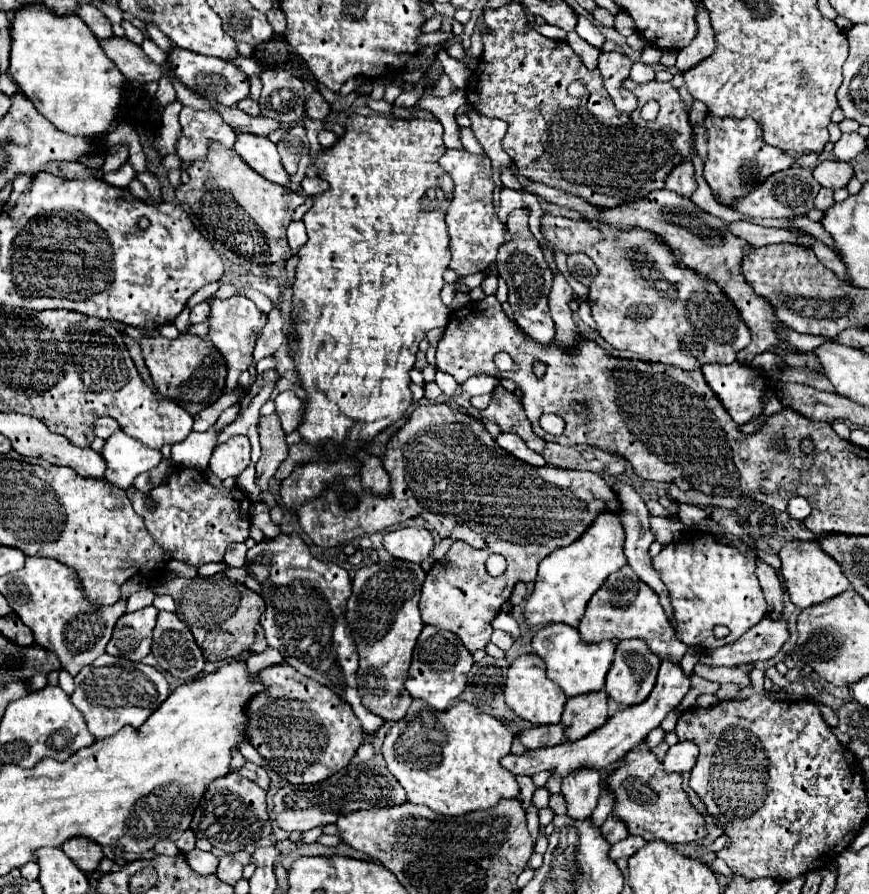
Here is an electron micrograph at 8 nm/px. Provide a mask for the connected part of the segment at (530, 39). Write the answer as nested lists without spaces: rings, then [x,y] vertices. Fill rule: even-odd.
[[[512,1],[500,9],[488,9],[484,13],[484,19],[490,27],[490,33],[482,37],[484,53],[480,65],[476,67],[476,71],[472,71],[472,77],[466,85],[468,105],[482,115],[496,117],[508,123],[508,133],[502,139],[502,147],[514,161],[520,175],[530,181],[546,183],[554,189],[564,189],[586,199],[592,205],[618,207],[622,203],[638,201],[654,189],[664,189],[664,181],[674,165],[680,165],[684,159],[692,161],[692,125],[680,93],[670,83],[650,81],[640,85],[627,78],[623,83],[625,88],[640,97],[638,109],[632,113],[618,113],[602,85],[602,73],[598,73],[598,69],[590,71],[566,41],[548,39],[536,29],[528,27],[526,13],[518,3]],[[576,79],[584,81],[588,87],[584,99],[572,99],[566,93],[566,87]],[[650,99],[656,99],[660,103],[660,113],[654,121],[644,121],[640,117],[640,109]]]

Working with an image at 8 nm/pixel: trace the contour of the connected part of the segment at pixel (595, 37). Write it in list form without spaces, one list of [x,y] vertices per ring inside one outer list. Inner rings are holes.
[[[584,19],[584,27],[576,27],[576,33],[594,47],[602,47],[602,43],[606,41],[604,35],[598,31],[598,27],[594,27],[588,19]]]

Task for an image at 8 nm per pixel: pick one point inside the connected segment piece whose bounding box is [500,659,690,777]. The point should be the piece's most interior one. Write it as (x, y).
(626, 729)

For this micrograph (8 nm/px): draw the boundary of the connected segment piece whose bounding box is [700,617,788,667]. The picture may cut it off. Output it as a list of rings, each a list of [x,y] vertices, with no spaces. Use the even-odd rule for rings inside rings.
[[[764,617],[758,625],[748,629],[738,641],[714,649],[712,655],[710,653],[700,655],[700,663],[738,667],[742,663],[766,661],[780,651],[786,639],[788,639],[788,629],[784,619],[774,621],[770,617]]]

